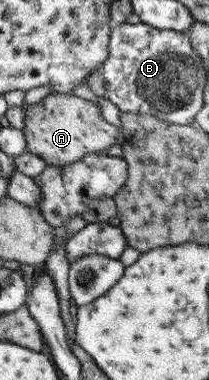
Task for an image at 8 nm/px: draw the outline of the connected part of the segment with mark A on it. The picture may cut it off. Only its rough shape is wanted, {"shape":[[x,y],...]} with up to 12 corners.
{"shape":[[48,94],[27,106],[26,152],[53,166],[122,139],[95,102]]}

